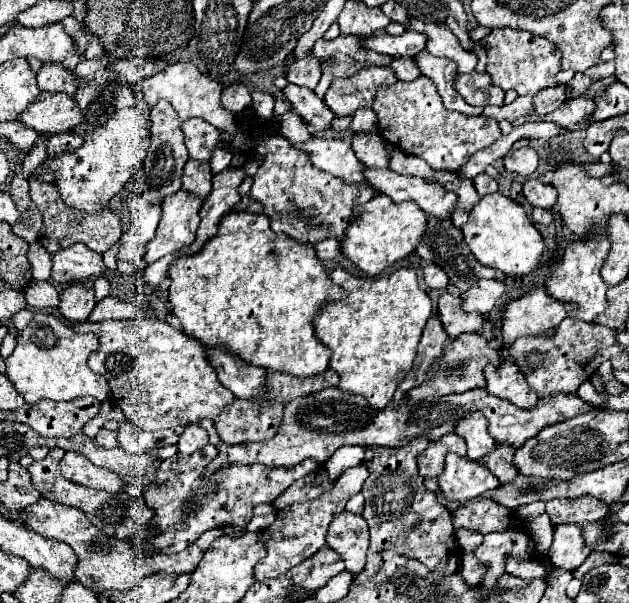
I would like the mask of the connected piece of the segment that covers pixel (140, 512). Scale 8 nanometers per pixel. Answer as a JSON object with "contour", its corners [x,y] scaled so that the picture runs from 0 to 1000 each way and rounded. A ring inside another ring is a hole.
{"contour":[[[95,741],[83,745],[67,765],[54,765],[45,781],[51,791],[54,808],[64,814],[67,824],[89,831],[89,834],[102,834],[111,841],[127,844],[149,874],[156,874],[162,884],[175,887],[175,891],[188,891],[188,894],[207,894],[213,887],[213,881],[226,877],[229,871],[238,867],[238,861],[245,857],[245,847],[232,837],[229,824],[207,824],[203,818],[169,818],[169,814],[153,814],[153,811],[140,811],[121,801],[111,801],[99,791],[92,768],[99,761],[102,748]]]}

